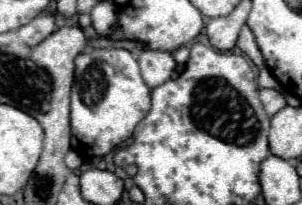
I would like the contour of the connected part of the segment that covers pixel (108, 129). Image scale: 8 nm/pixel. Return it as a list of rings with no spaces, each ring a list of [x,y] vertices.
[[[95,48],[75,58],[75,80],[71,90],[71,146],[81,156],[107,156],[133,136],[135,126],[151,108],[151,88],[139,74],[137,58],[123,48]]]

